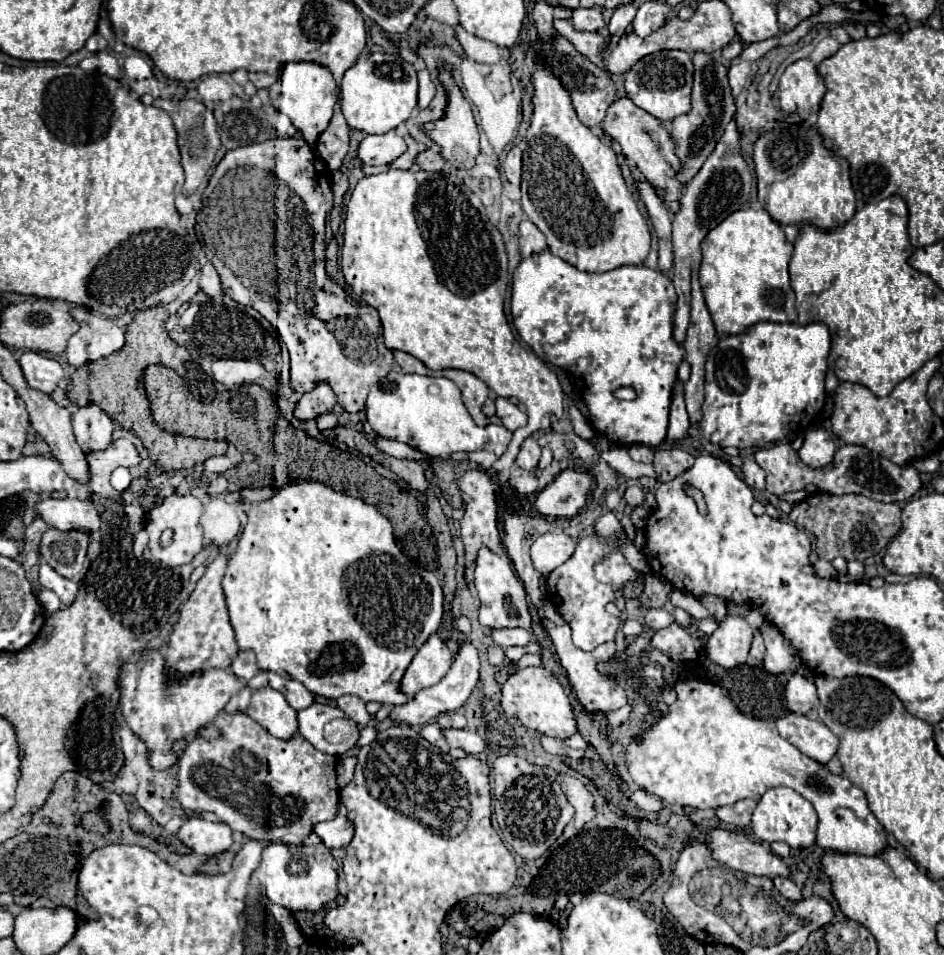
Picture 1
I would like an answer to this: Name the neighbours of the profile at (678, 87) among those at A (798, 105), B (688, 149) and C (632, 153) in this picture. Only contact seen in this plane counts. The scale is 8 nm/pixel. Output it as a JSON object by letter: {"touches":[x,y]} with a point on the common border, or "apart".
{"A":"apart","B":{"touches":[690,93]},"C":{"touches":[645,110]}}

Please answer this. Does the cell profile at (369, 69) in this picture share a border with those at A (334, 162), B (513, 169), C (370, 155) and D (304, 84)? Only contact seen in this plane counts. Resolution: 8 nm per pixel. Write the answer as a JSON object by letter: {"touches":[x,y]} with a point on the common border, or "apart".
{"A":{"touches":[343,116]},"B":"apart","C":{"touches":[380,133]},"D":{"touches":[340,93]}}

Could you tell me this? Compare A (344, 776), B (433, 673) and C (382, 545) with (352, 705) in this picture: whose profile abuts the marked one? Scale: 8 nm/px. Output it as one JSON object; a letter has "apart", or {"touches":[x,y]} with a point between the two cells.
{"A":"apart","B":"apart","C":{"touches":[353,695]}}

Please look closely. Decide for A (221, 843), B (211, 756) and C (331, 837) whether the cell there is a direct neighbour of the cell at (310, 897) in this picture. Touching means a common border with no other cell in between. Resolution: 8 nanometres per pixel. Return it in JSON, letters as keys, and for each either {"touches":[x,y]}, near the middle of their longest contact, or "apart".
{"A":"apart","B":{"touches":[283,843]},"C":{"touches":[325,846]}}

